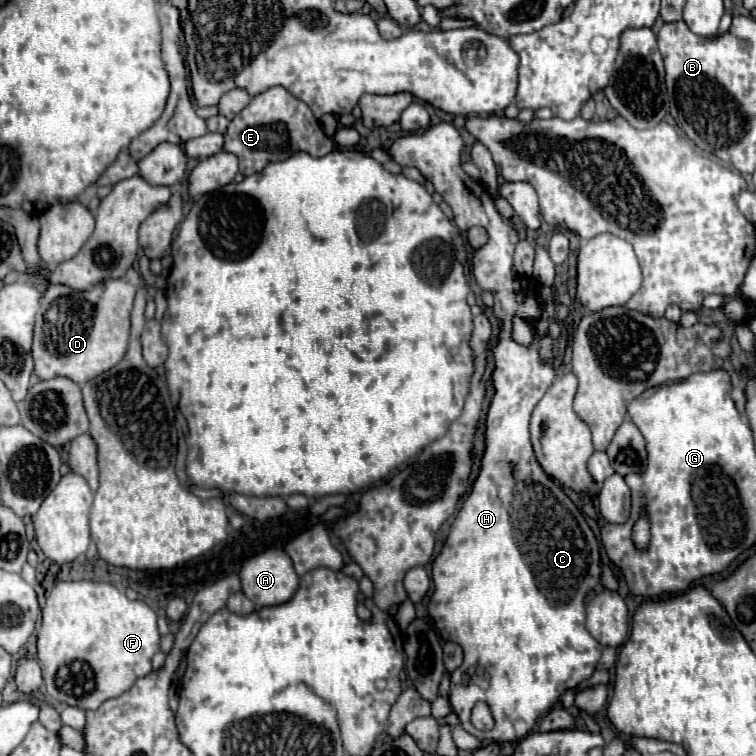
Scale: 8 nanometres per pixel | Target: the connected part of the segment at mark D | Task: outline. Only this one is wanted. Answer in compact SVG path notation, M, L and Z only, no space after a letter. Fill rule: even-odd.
M129 269L125 277L97 283L89 291L49 285L41 297L41 309L35 321L35 375L39 379L69 377L77 385L85 385L89 379L113 369L127 351L129 315L141 283L141 275L135 269Z

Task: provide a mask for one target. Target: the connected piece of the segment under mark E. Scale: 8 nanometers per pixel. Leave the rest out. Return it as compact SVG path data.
M271 87L251 99L251 103L229 123L225 133L225 151L239 157L241 173L253 175L267 163L287 159L297 151L305 151L313 157L323 157L333 151L333 139L327 137L313 117L307 103L293 97L285 87Z

